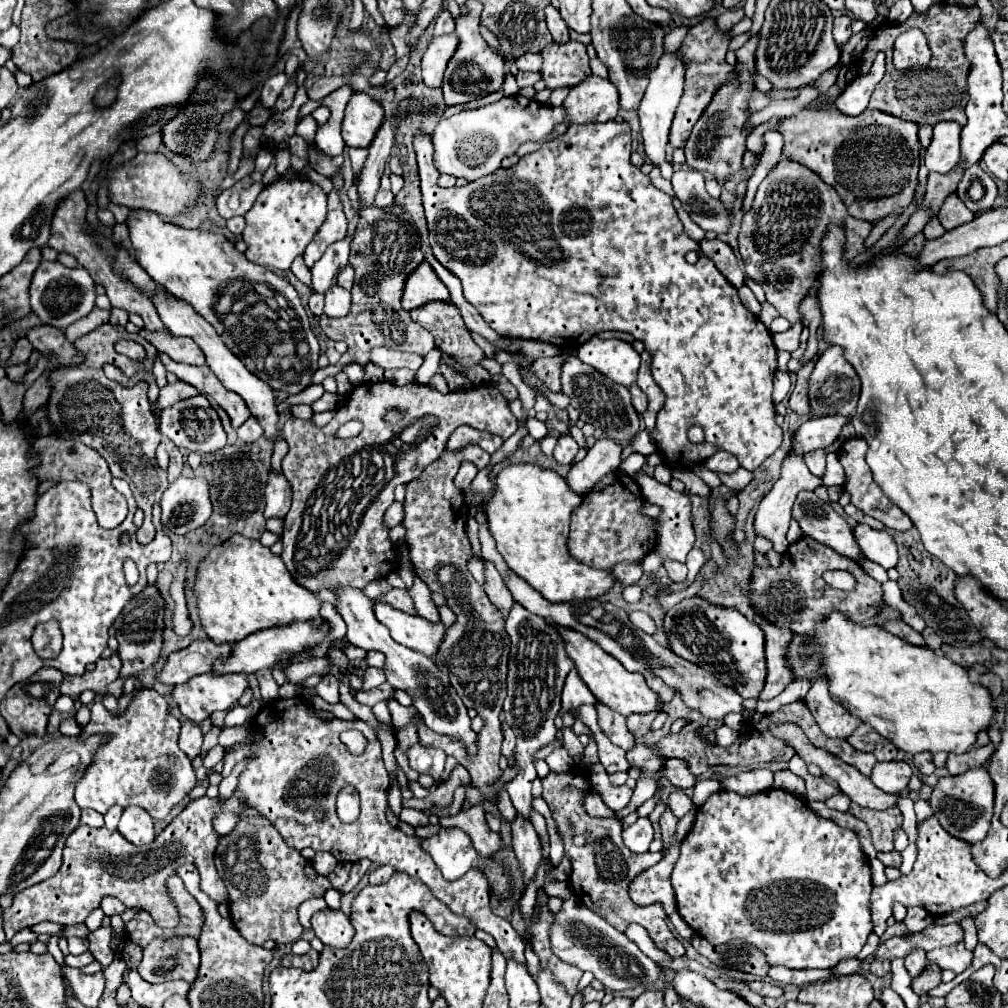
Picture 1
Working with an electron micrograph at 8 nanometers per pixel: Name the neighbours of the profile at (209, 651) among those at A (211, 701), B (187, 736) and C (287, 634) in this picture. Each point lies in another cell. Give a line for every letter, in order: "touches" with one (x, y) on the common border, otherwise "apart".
A: touches (192, 677)
B: apart
C: touches (221, 658)

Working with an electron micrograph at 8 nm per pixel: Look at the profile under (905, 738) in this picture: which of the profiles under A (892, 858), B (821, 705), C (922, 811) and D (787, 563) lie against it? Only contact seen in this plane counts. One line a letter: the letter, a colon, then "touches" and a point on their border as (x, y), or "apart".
A: apart
B: touches (836, 700)
C: apart
D: touches (846, 617)

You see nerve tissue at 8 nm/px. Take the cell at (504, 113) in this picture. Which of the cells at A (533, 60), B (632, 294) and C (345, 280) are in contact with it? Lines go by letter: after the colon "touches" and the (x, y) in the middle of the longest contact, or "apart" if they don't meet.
A: apart
B: touches (433, 155)
C: apart

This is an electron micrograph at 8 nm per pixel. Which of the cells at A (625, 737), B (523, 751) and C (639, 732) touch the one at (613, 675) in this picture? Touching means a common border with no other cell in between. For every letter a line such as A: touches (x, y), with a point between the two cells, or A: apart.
A: touches (611, 708)
B: touches (565, 648)
C: touches (641, 713)

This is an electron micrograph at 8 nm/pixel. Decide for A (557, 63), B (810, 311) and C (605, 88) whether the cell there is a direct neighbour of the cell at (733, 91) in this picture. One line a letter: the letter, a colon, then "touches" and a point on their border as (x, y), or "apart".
A: apart
B: apart
C: apart

